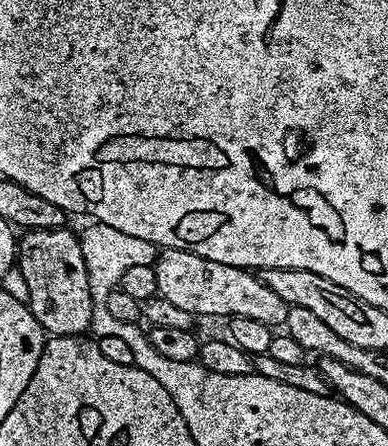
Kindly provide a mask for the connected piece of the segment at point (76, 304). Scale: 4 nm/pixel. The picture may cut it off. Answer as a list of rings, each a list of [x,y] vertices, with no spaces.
[[[71,229],[62,230],[29,230],[19,239],[18,242],[18,268],[22,272],[22,280],[26,280],[26,288],[30,288],[30,300],[26,303],[29,310],[38,320],[38,324],[49,335],[75,334],[83,335],[92,324],[92,297],[90,296],[90,280],[86,272],[86,260],[82,256],[82,244],[75,233],[71,234]]]

